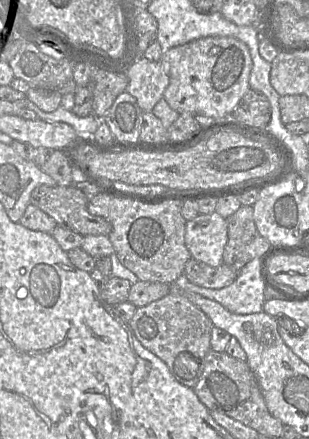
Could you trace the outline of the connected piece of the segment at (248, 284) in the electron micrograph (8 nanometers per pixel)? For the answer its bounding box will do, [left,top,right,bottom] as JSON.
[175,258,264,314]

